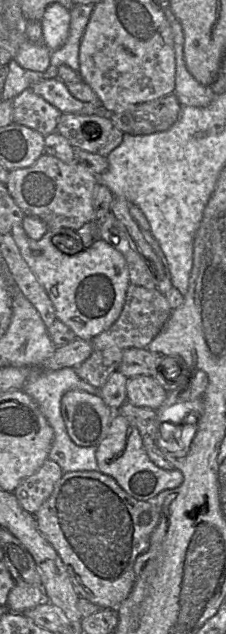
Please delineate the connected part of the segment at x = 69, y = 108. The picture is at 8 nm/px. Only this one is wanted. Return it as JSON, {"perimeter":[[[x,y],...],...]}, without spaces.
{"perimeter":[[[41,78],[30,87],[32,91],[44,98],[61,113],[80,115],[96,115],[105,113],[101,103],[94,105],[76,99],[68,90],[66,84],[59,78]]]}

